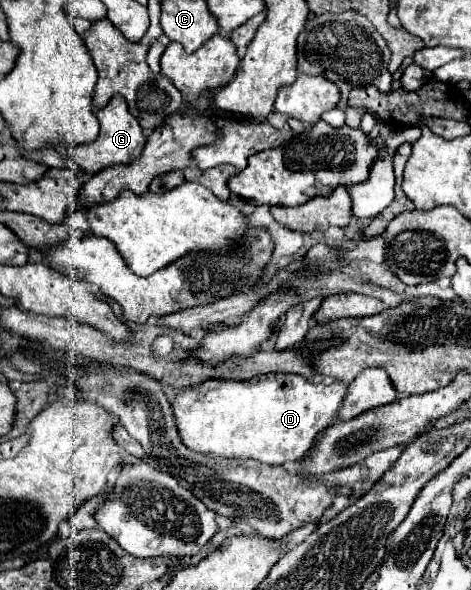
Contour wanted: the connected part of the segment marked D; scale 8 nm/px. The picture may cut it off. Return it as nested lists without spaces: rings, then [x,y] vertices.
[[[271,373],[253,377],[249,381],[207,379],[195,389],[177,393],[175,399],[171,399],[171,407],[175,413],[179,437],[187,449],[221,459],[255,459],[267,465],[283,465],[287,461],[301,459],[311,449],[315,437],[337,419],[345,393],[347,385],[339,381],[311,383],[301,375]]]

